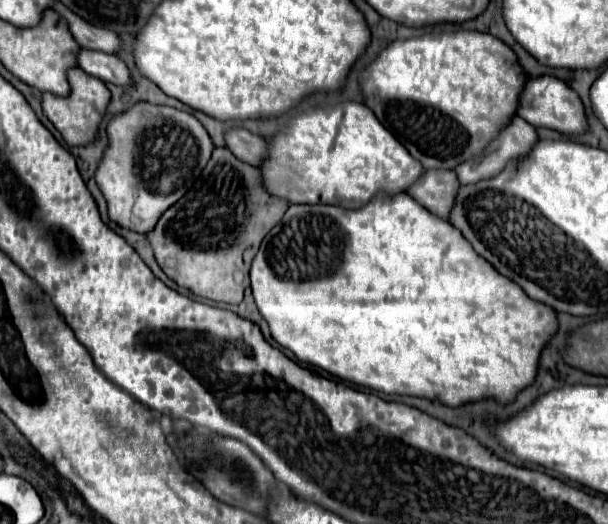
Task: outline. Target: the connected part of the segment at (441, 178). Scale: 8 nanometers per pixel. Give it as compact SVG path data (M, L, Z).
M429 169L425 175L409 189L409 195L441 219L449 219L455 205L455 195L459 191L459 179L455 171Z

